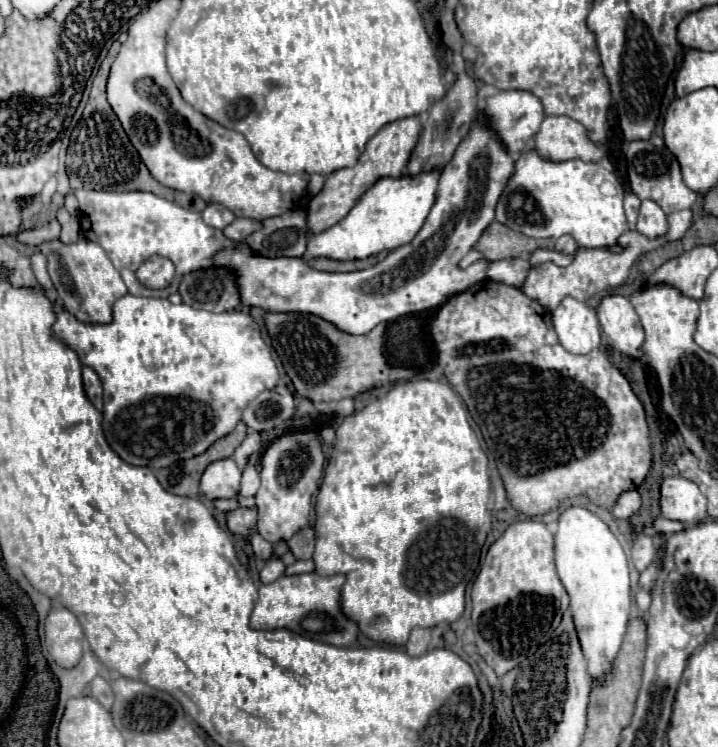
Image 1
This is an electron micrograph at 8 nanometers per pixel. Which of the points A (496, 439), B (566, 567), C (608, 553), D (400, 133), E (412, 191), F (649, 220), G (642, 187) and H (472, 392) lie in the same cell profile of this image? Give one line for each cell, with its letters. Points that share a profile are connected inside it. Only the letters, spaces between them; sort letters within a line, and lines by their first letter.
A H
B C
D
E
F
G

